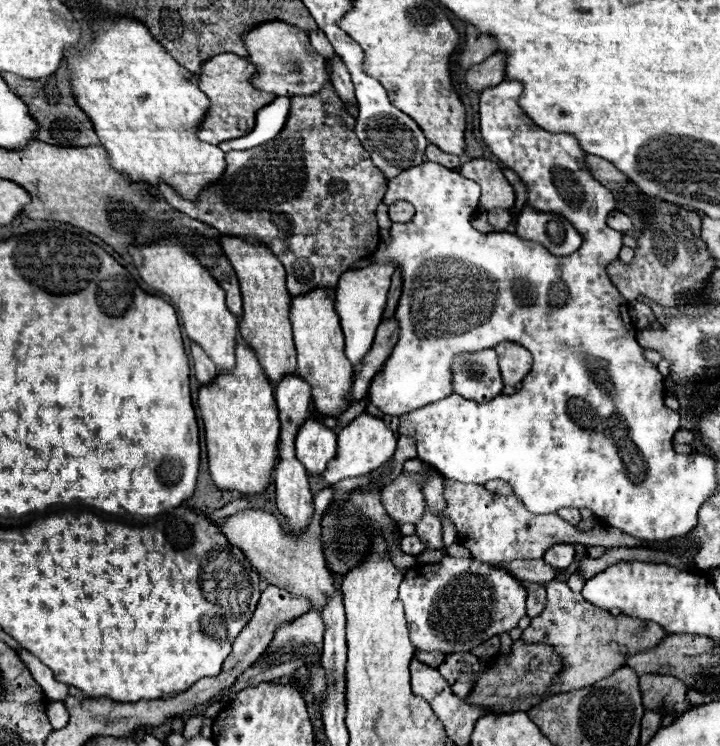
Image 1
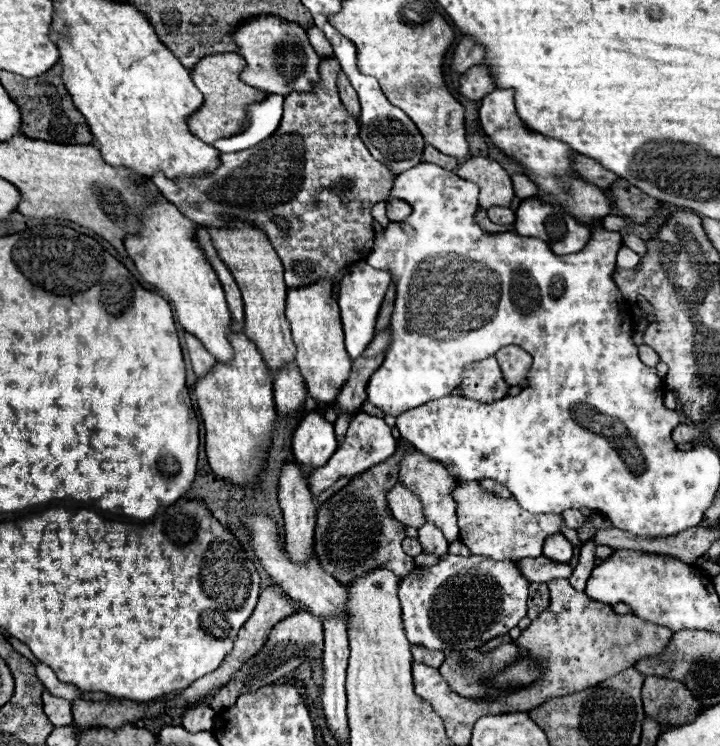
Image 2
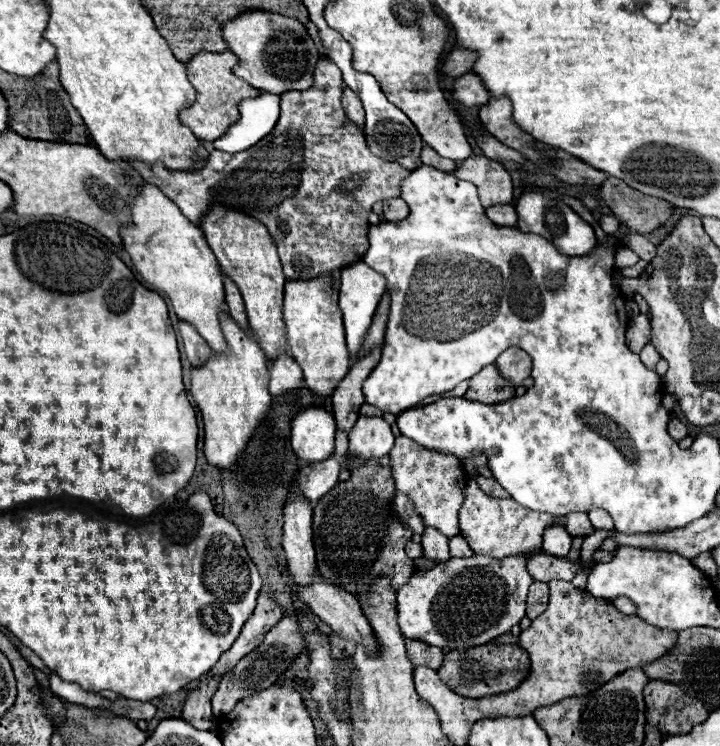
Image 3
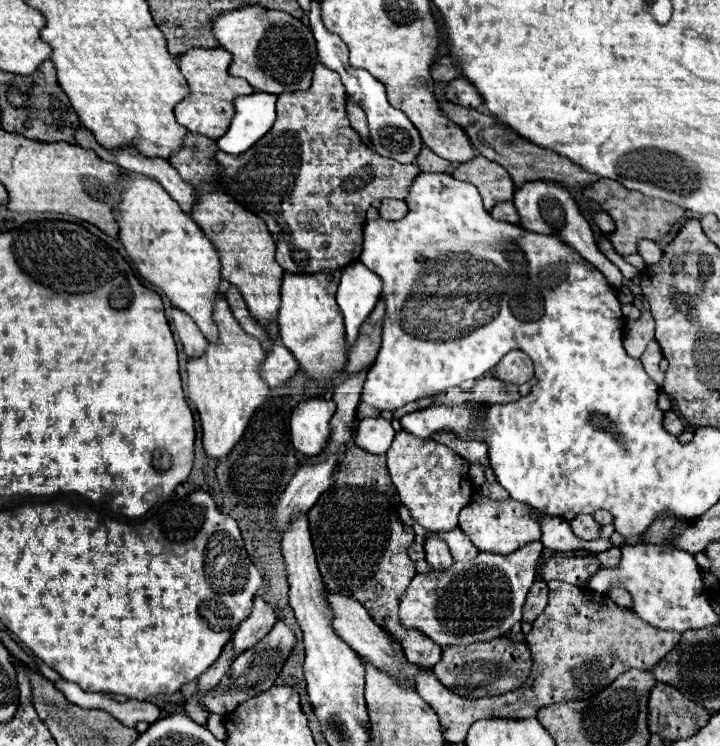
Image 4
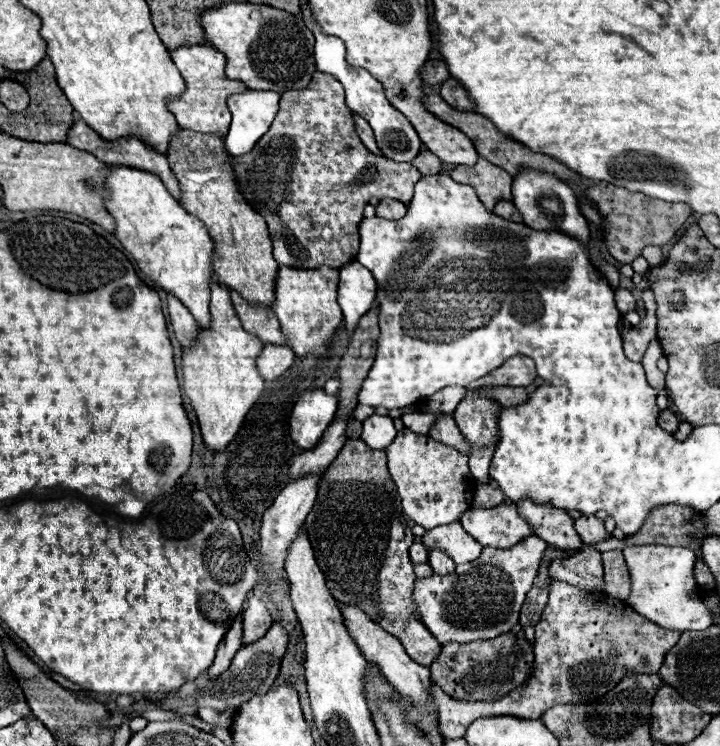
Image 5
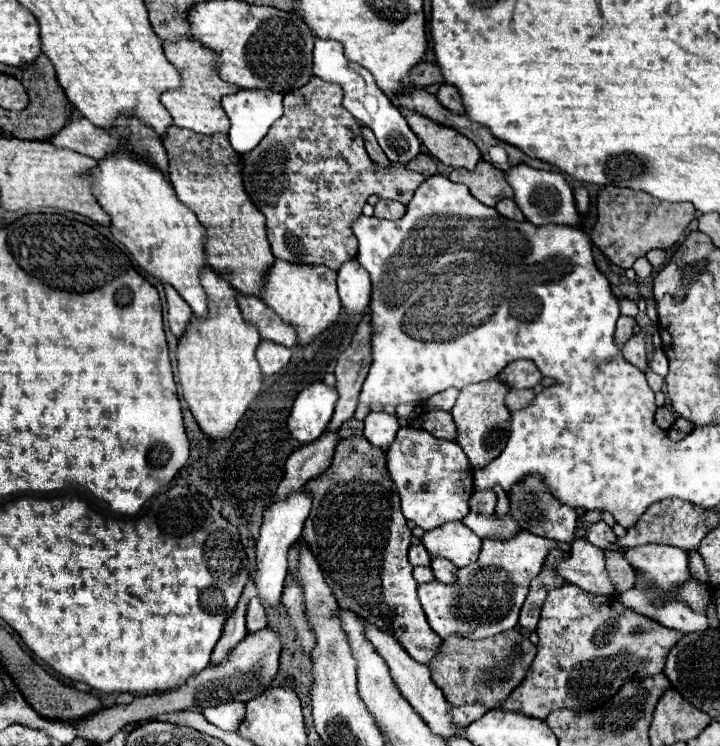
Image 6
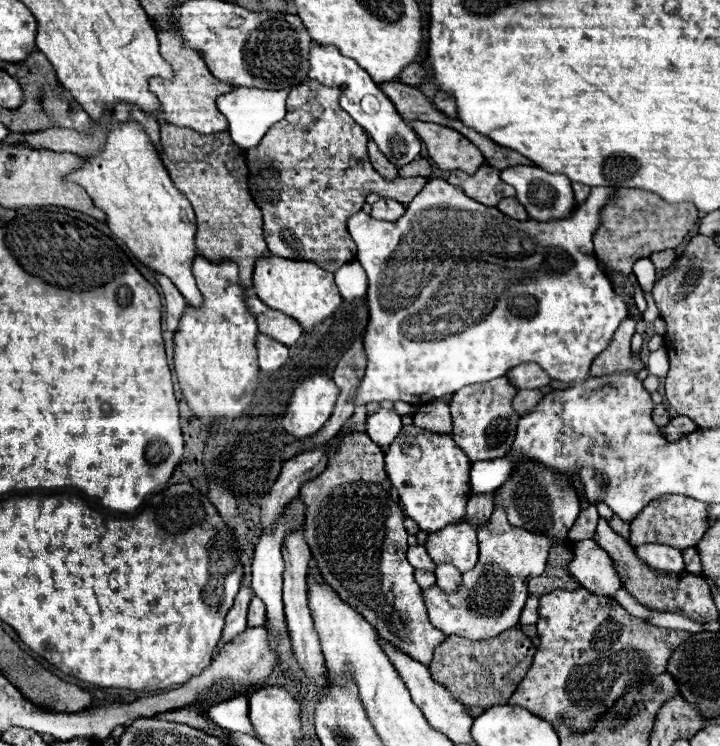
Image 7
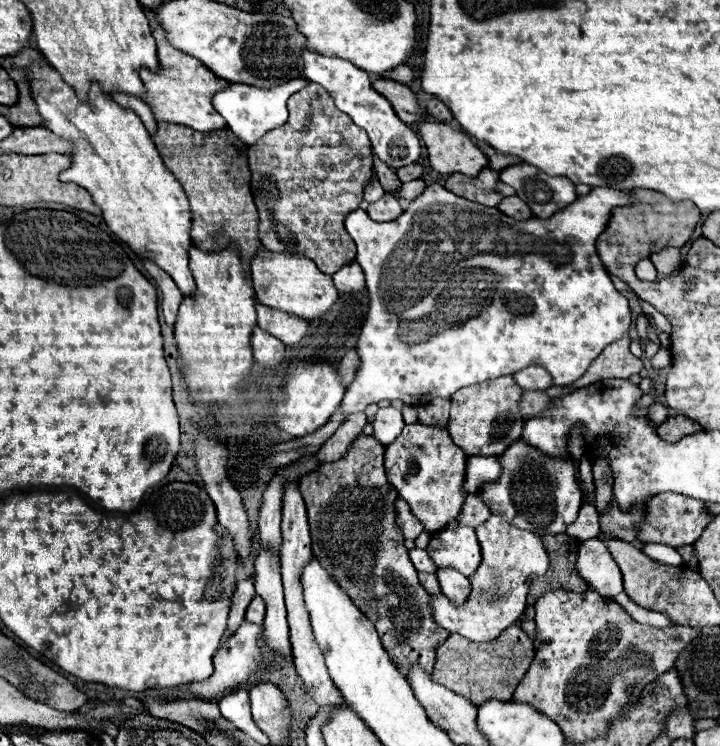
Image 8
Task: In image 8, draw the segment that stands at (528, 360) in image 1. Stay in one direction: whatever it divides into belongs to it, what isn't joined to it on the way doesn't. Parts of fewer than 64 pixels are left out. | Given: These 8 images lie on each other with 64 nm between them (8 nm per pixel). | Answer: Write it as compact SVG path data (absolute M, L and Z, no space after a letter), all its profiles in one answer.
M528 366L528 368L522 368L518 372L512 374L516 384L522 388L522 390L546 390L550 388L554 382L552 382L552 376L540 368L540 366Z

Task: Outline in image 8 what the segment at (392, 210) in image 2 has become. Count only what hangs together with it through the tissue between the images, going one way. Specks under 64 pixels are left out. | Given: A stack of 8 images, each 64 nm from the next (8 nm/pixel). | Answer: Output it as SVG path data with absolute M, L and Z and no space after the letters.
M384 194L378 202L368 206L368 216L376 222L390 222L396 220L400 214L404 214L404 206L400 204L398 198Z

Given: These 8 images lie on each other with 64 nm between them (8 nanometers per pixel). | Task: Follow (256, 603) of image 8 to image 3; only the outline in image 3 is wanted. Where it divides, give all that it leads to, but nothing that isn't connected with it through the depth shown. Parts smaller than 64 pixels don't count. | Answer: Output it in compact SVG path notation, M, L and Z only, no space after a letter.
M260 594L256 610L242 626L242 632L232 644L232 650L228 650L228 654L224 654L210 672L216 676L228 674L244 656L248 656L256 646L260 646L260 642L264 640L264 634L282 618L284 618L284 608L276 604L272 598Z

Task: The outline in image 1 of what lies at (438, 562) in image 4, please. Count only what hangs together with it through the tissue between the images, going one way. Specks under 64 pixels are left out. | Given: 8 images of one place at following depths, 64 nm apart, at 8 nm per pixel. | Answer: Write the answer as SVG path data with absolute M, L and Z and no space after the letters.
M426 510L416 524L416 534L428 548L442 550L442 522L436 514Z

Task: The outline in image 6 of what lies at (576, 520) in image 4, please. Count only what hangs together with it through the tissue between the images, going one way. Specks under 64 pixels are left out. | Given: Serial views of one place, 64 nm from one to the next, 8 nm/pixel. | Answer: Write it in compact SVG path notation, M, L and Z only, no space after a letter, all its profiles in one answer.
M602 520L594 522L594 524L588 524L584 540L588 540L590 544L594 544L594 546L598 546L602 550L620 550L620 548L614 546L616 536L614 536L612 528L606 522L602 522Z

